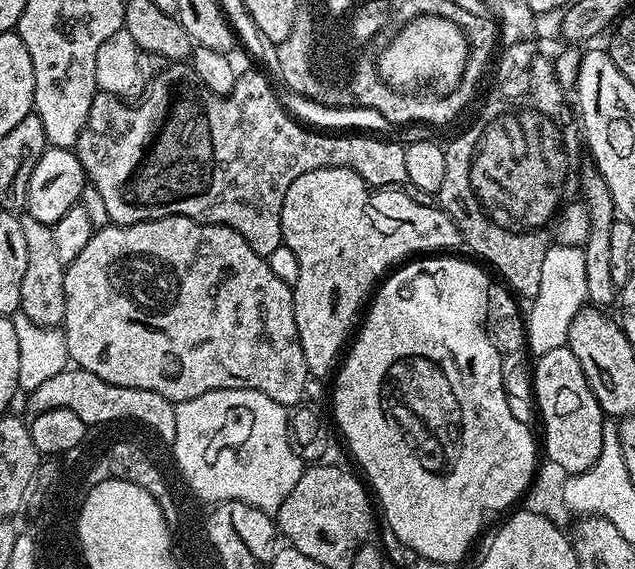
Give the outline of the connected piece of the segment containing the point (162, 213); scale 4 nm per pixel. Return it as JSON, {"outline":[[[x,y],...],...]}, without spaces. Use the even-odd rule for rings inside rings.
{"outline":[[[257,71],[238,74],[237,84],[226,96],[197,91],[197,87],[189,87],[189,83],[185,83],[185,87],[177,83],[177,99],[173,99],[177,123],[165,123],[165,127],[153,127],[157,119],[149,119],[149,115],[157,115],[157,110],[147,111],[143,105],[135,109],[123,102],[118,96],[98,90],[75,148],[92,190],[93,187],[97,190],[106,213],[117,225],[182,215],[199,223],[219,223],[235,229],[255,253],[267,257],[283,245],[283,197],[287,197],[287,189],[291,189],[295,177],[303,177],[303,173],[311,173],[311,169],[349,167],[359,172],[373,189],[397,189],[407,180],[407,157],[402,144],[369,133],[310,130],[285,110],[275,87]],[[149,127],[153,127],[153,135],[157,135],[153,143],[149,143]]]}

